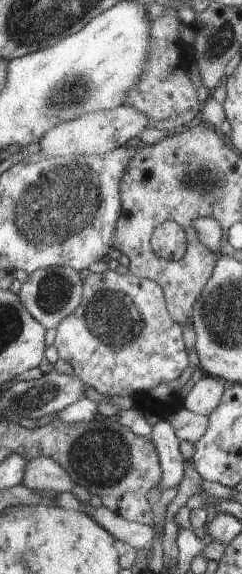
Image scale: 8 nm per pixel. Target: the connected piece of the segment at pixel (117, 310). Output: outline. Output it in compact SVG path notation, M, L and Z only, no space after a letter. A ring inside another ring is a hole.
M107 270L88 274L81 283L79 304L54 329L56 333L53 345L58 357L70 364L73 373L86 386L104 396L145 393L147 389L162 382L176 380L188 363L184 357L180 325L176 325L165 305L161 285L130 273L120 275L114 270Z

